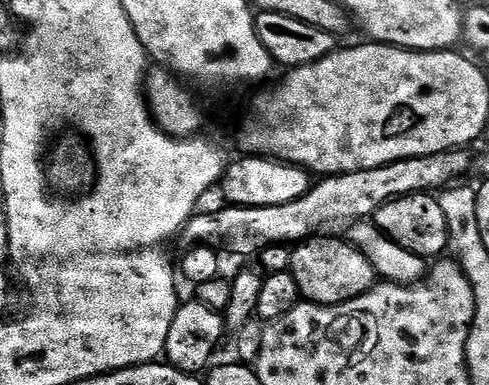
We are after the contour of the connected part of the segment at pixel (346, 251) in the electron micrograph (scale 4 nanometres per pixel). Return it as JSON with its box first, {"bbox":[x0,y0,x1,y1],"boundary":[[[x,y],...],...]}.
{"bbox":[291,238,375,306],"boundary":[[[312,238],[298,243],[291,252],[291,271],[302,297],[317,306],[342,304],[368,292],[375,283],[371,262],[346,239]]]}

